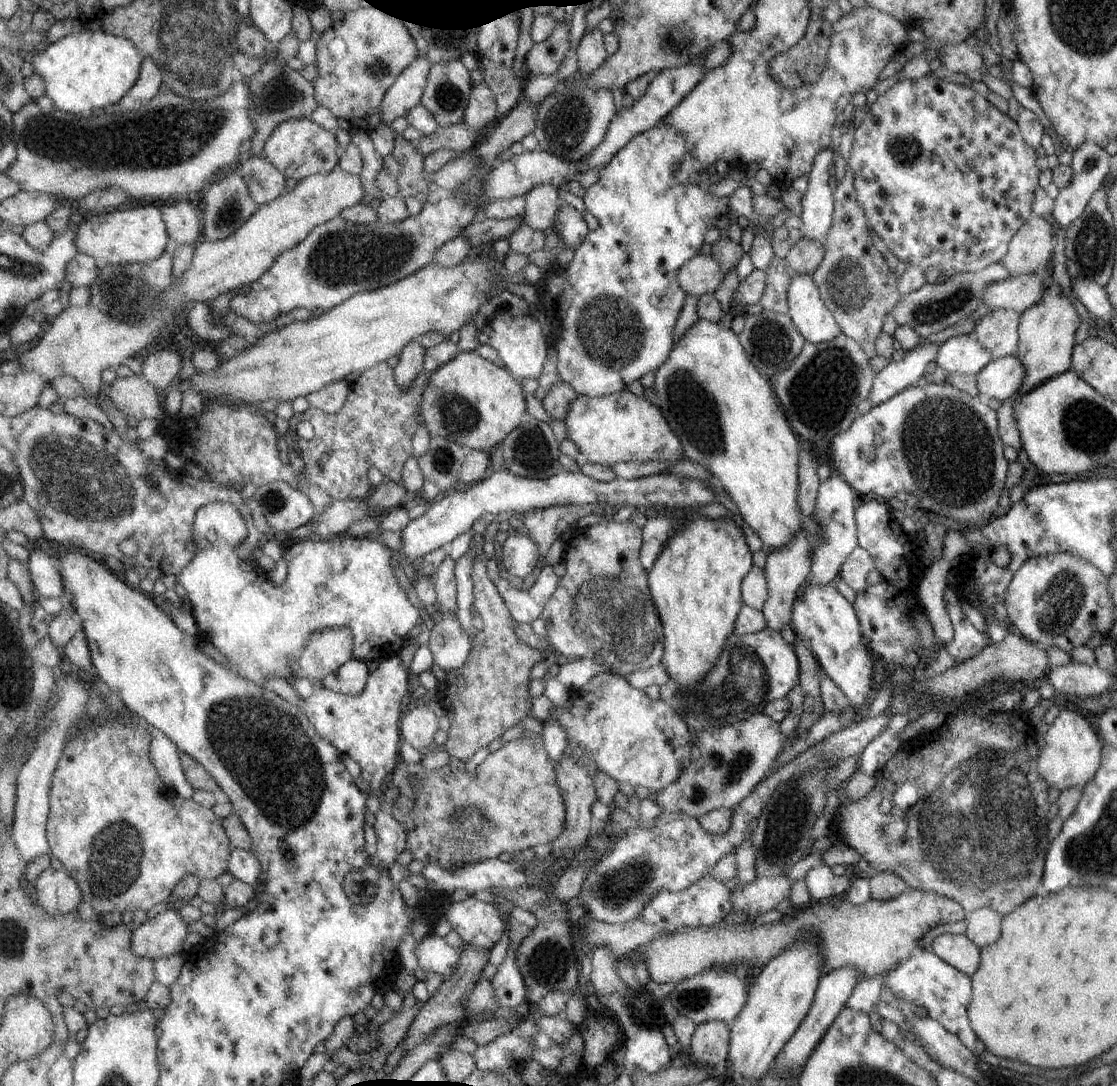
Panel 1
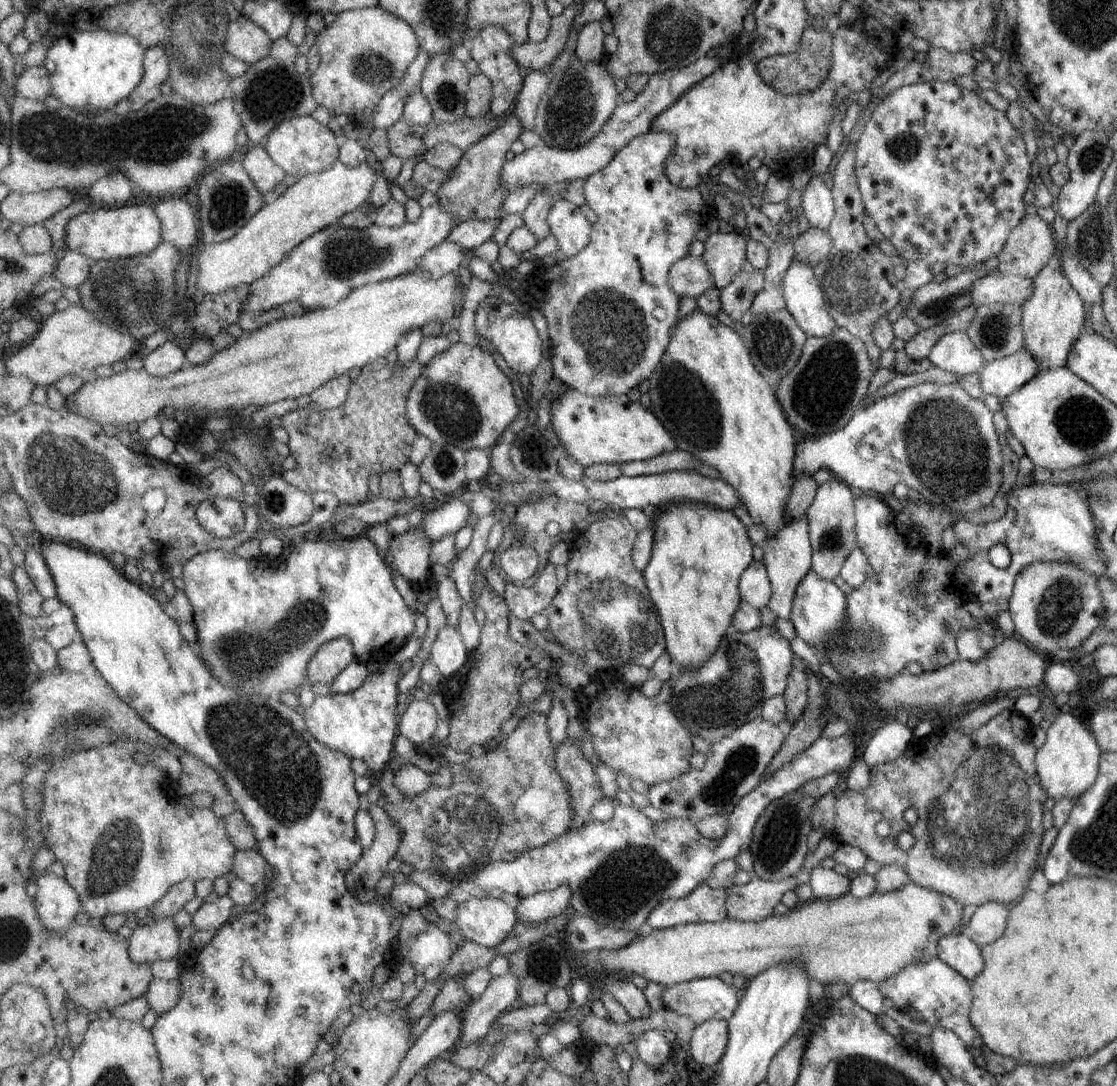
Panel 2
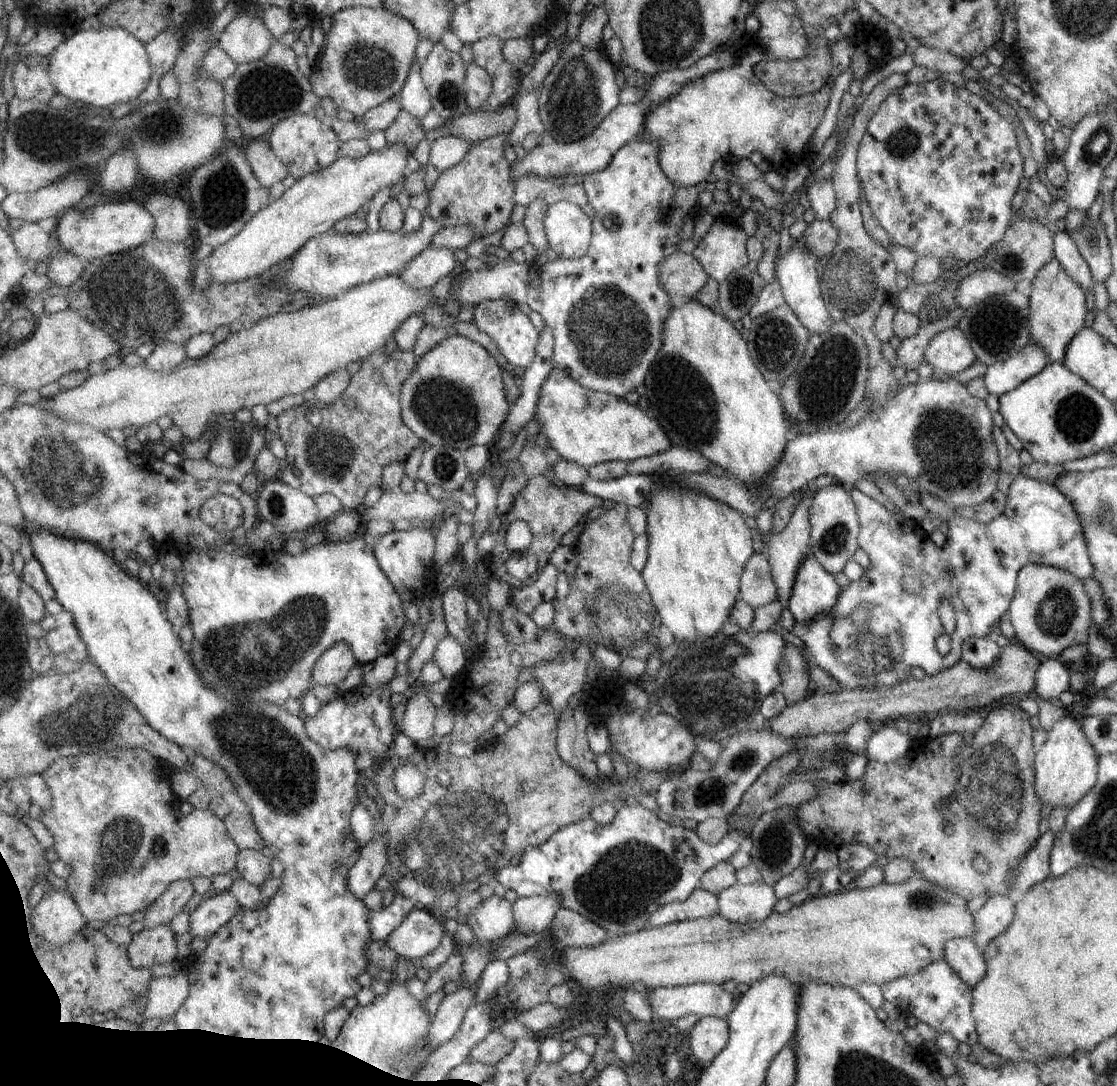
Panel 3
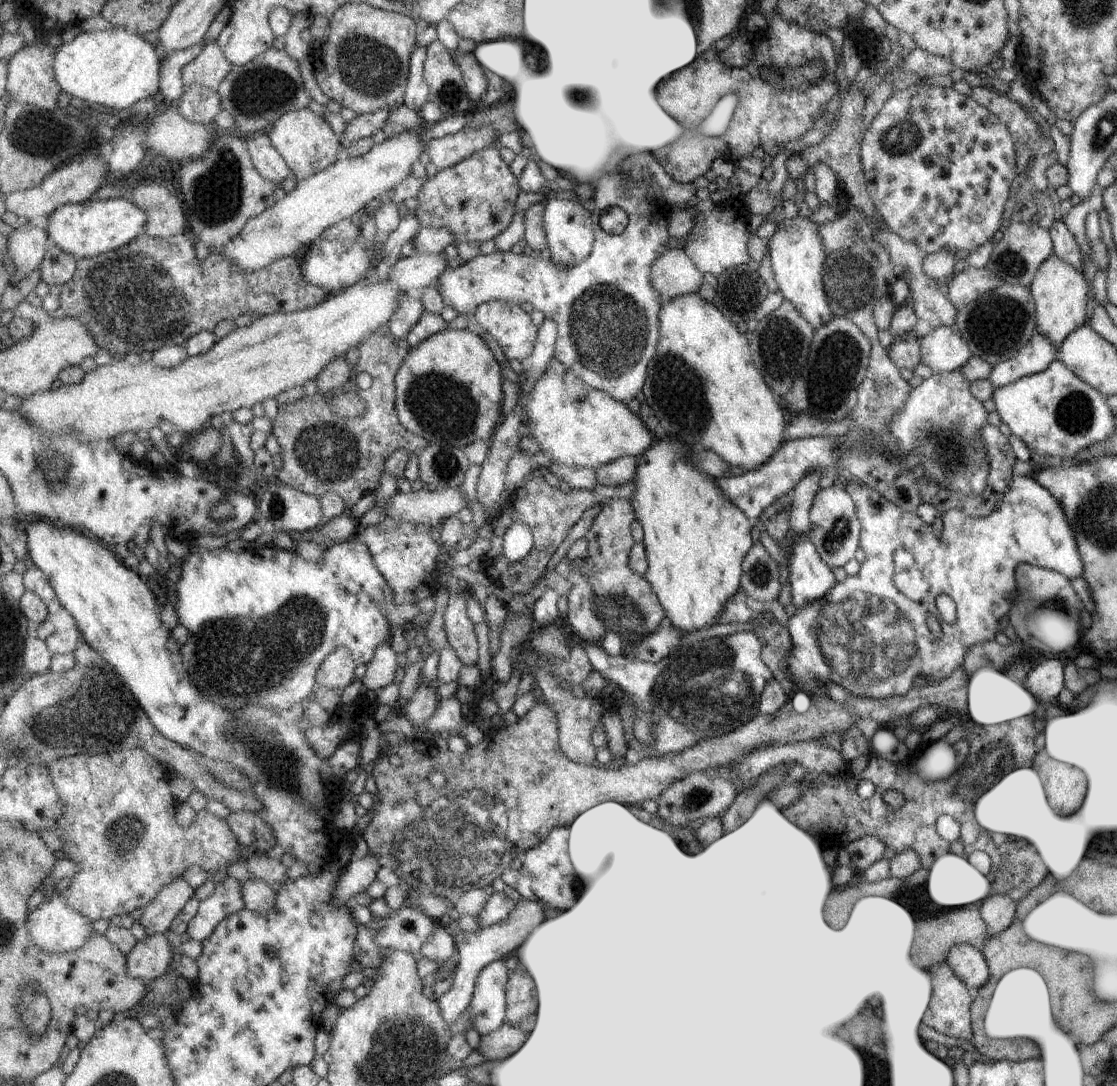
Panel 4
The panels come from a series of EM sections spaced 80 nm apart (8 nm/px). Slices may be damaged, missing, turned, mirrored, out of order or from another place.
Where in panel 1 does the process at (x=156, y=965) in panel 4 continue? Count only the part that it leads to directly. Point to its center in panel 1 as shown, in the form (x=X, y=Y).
(x=161, y=937)

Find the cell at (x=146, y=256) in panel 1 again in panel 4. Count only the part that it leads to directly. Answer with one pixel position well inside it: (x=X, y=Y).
(x=86, y=230)

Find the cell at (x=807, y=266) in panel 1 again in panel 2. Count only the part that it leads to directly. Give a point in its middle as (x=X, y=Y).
(x=811, y=246)

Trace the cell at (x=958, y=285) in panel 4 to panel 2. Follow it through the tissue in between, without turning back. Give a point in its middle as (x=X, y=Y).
(x=996, y=287)

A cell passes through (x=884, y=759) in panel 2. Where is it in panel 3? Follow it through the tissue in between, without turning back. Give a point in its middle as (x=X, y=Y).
(x=887, y=746)

